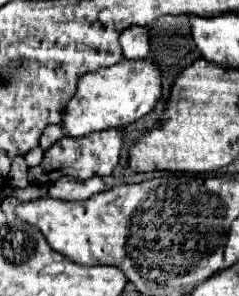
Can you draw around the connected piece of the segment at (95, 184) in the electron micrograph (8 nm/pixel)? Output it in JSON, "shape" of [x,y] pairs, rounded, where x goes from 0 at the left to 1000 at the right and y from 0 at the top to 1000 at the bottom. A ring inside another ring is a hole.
{"shape":[[[381,598],[381,605],[238,605],[213,632],[205,632],[205,659],[222,672],[264,672],[264,679],[347,679],[372,672],[397,652],[439,645],[439,618],[423,598]]]}

